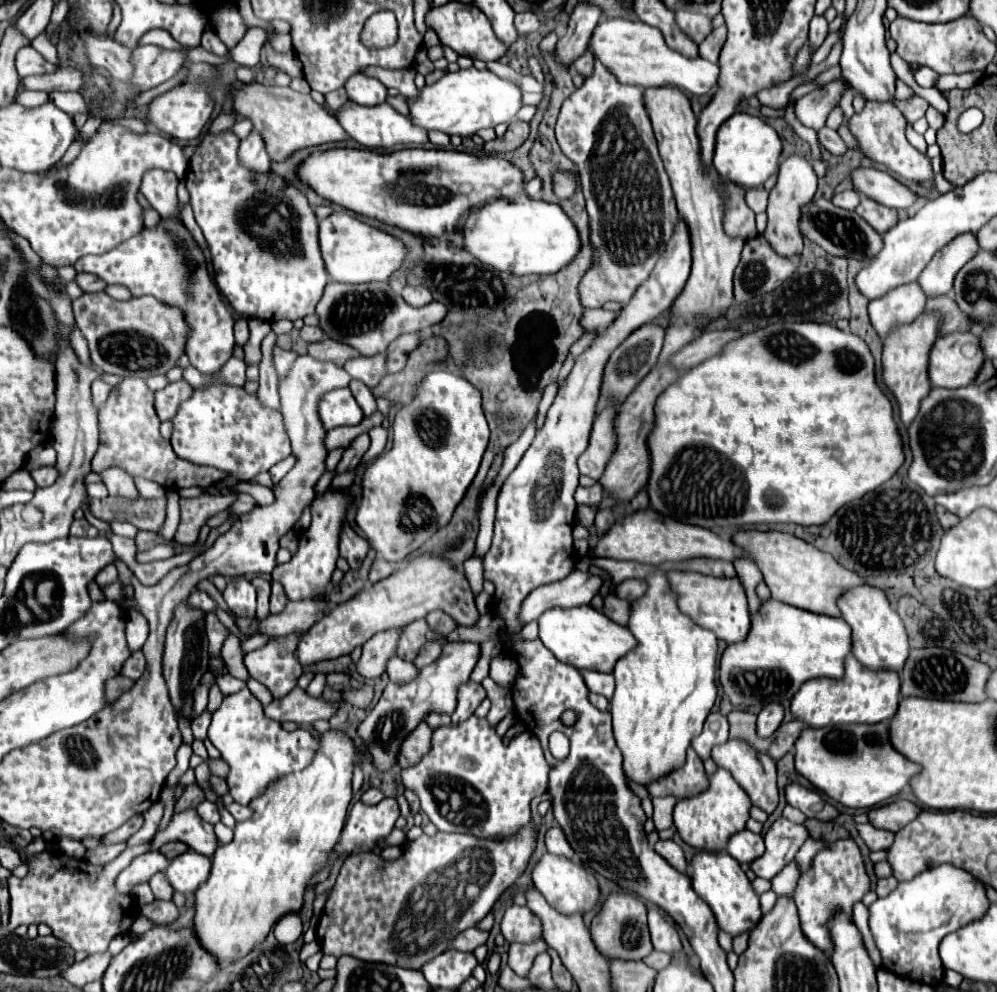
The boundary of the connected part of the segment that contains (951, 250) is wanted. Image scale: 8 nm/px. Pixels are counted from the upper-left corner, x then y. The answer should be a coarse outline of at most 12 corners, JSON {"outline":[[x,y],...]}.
{"outline":[[960,234],[916,280],[924,296],[950,294],[956,270],[976,254],[974,234]]}

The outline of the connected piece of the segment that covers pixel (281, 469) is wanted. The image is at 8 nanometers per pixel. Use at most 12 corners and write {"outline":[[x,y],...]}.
{"outline":[[290,454],[270,470],[272,482],[278,484],[296,464]]}

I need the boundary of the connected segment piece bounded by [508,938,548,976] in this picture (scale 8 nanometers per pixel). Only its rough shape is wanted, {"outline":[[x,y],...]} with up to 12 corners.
{"outline":[[540,938],[530,944],[510,944],[508,966],[526,976],[534,958],[546,952]]}

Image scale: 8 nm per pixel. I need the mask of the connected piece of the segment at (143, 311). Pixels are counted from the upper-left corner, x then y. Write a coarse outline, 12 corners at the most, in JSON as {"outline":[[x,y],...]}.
{"outline":[[152,296],[72,300],[92,362],[106,374],[166,374],[186,324]]}

